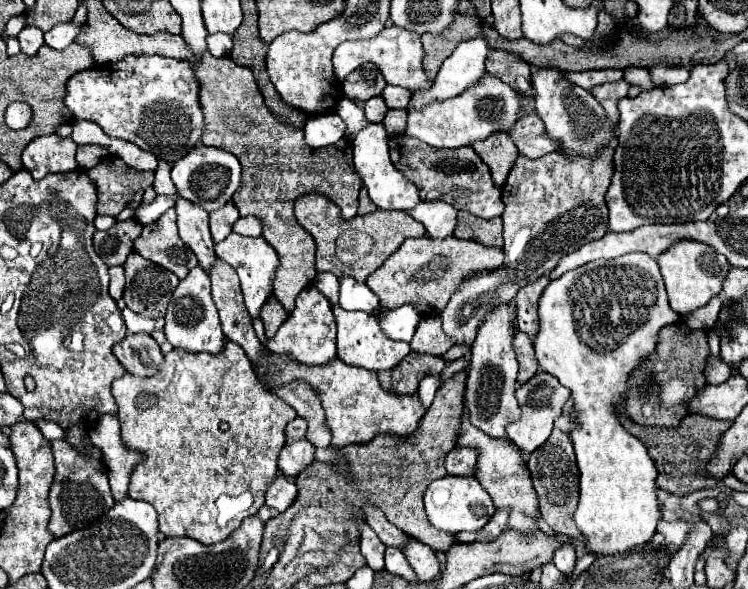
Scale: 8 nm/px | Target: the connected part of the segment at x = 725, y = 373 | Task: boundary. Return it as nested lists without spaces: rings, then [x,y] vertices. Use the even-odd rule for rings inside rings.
[[[708,357],[708,365],[704,369],[706,381],[711,385],[720,385],[727,381],[732,375],[732,369],[729,365],[724,365],[720,357]]]

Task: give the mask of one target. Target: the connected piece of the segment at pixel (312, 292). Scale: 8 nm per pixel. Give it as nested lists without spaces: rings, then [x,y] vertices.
[[[308,285],[296,299],[296,309],[288,315],[282,327],[272,339],[266,339],[266,347],[276,355],[288,355],[304,365],[328,365],[336,359],[337,326],[330,301],[314,287]]]

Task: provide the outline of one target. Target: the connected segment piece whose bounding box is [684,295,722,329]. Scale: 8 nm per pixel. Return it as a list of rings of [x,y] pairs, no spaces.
[[[712,297],[708,301],[708,305],[704,305],[702,309],[696,309],[694,313],[690,313],[690,317],[684,319],[684,323],[692,329],[710,329],[716,323],[718,317],[718,307],[722,307],[722,297]]]

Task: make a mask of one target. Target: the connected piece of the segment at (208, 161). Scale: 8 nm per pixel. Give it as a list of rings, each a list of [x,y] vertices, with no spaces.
[[[198,145],[172,165],[172,181],[176,183],[176,189],[184,199],[204,207],[210,213],[232,199],[234,191],[240,185],[240,171],[242,167],[232,153],[218,147]]]

